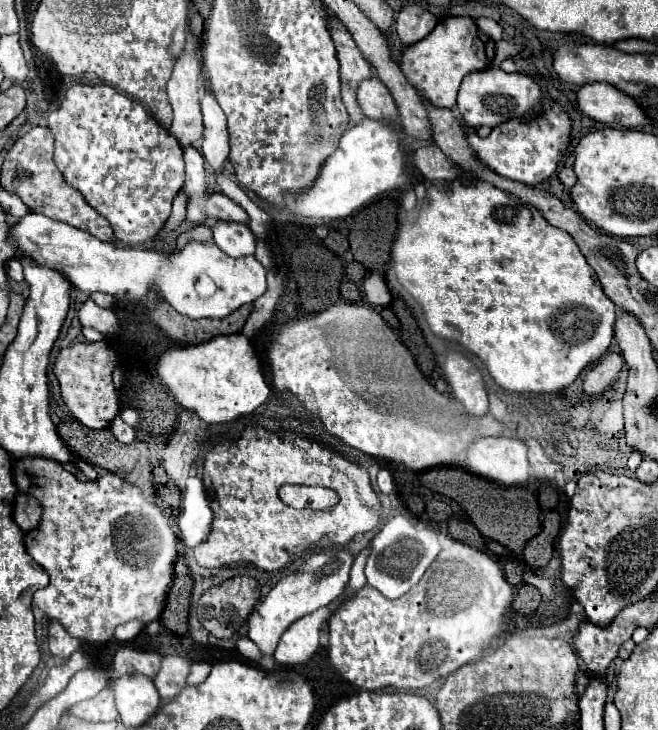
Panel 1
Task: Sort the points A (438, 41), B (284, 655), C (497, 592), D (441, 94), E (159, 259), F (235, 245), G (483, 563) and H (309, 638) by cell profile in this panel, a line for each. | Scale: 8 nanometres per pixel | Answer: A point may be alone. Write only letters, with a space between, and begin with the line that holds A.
A D
B H
C G
E
F

